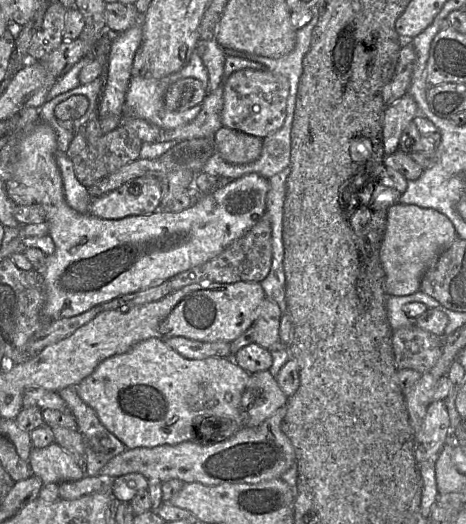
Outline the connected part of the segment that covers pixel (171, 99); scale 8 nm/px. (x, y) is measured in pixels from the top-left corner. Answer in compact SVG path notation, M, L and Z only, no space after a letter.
M183 78L174 82L164 96L165 107L169 111L181 112L201 105L207 96L207 89L194 78Z

